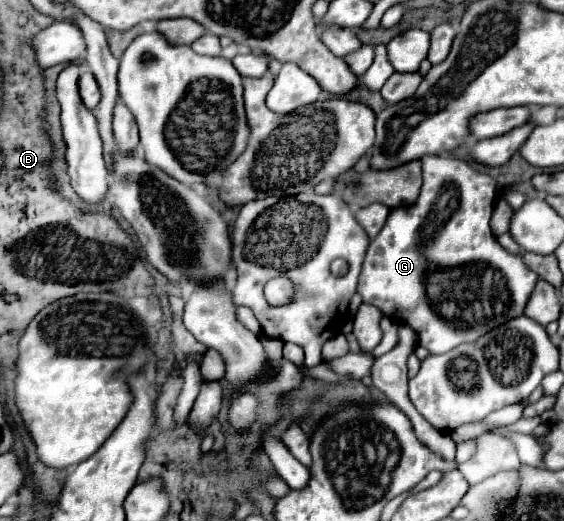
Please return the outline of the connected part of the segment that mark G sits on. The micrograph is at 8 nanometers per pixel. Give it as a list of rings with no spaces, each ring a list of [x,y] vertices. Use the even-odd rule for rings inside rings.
[[[426,156],[422,160],[422,176],[424,184],[416,204],[394,208],[380,234],[370,242],[358,280],[358,294],[366,304],[376,306],[386,316],[410,324],[418,336],[418,344],[430,354],[446,354],[460,344],[476,342],[482,334],[494,330],[494,326],[522,316],[540,278],[524,264],[524,252],[512,254],[504,250],[490,230],[490,216],[498,196],[498,186],[492,176],[476,172],[464,160],[444,156]],[[482,298],[490,300],[492,316],[462,316],[464,308],[476,300],[482,302]]]

